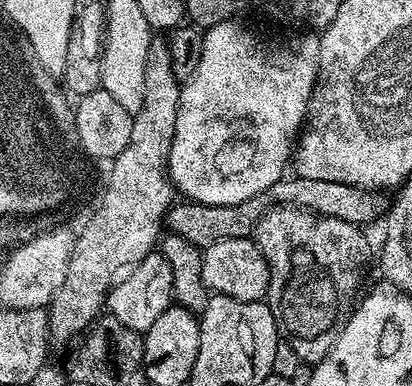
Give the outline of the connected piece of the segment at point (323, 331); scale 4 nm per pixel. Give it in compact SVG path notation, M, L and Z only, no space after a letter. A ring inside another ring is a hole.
M287 206L270 208L256 223L254 239L266 258L268 269L272 272L266 303L274 314L277 325L287 335L289 332L290 335L297 336L297 338L292 337L297 341L312 340L315 336L326 335L332 327L333 329L337 327L344 304L351 305L357 299L360 271L368 264L368 240L364 237L364 232L365 229L361 225L351 224L342 218L319 216L313 212L307 212L304 208Z

